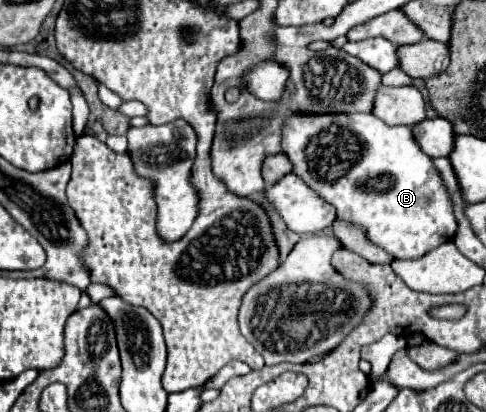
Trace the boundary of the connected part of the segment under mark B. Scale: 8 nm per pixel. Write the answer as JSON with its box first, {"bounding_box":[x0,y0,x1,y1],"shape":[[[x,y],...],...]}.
{"bounding_box":[283,112,457,260],"shape":[[[295,112],[283,122],[283,154],[291,160],[293,172],[307,182],[337,212],[337,220],[355,224],[379,248],[395,260],[413,260],[449,242],[457,230],[449,194],[431,158],[419,150],[409,126],[387,126],[373,114],[311,114]]]}

